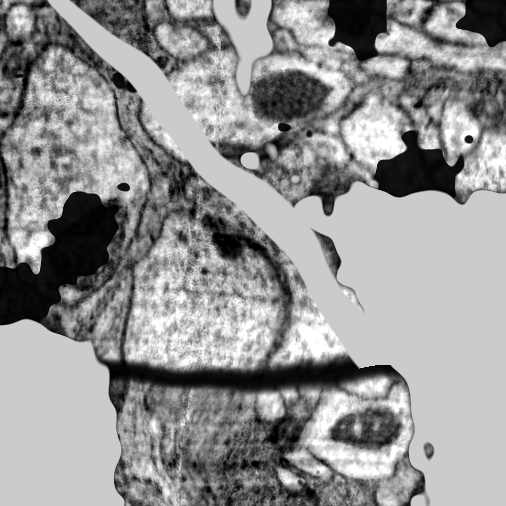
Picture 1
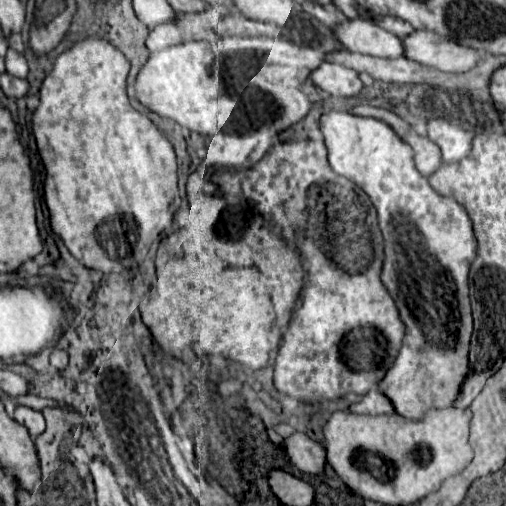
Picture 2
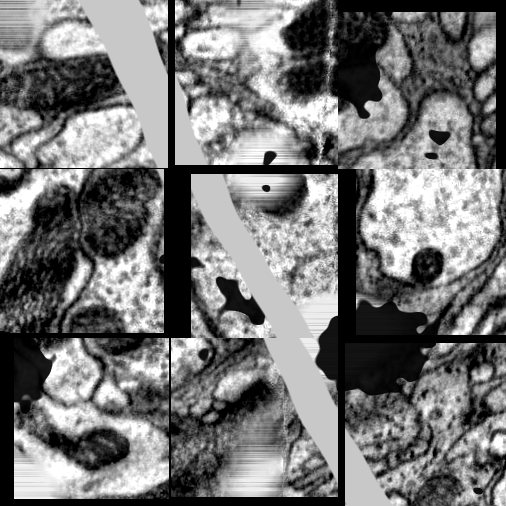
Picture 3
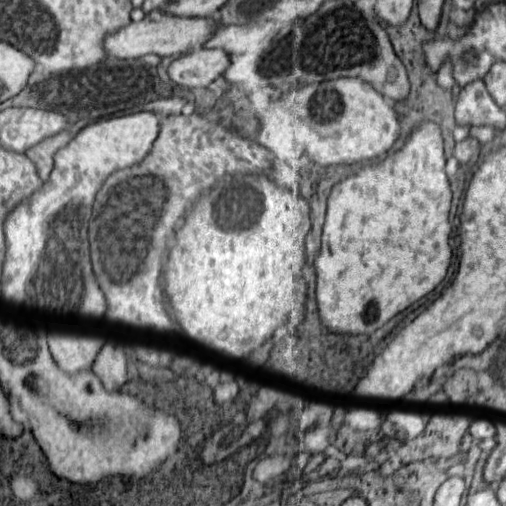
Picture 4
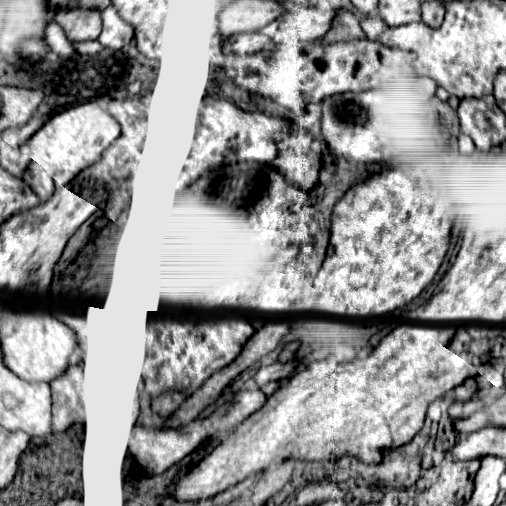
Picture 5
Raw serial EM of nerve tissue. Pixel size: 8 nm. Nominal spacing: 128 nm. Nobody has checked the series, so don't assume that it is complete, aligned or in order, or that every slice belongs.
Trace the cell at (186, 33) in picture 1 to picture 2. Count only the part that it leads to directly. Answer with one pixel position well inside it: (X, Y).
(151, 9)

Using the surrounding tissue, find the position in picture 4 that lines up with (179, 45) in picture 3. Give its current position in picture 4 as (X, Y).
(152, 73)

